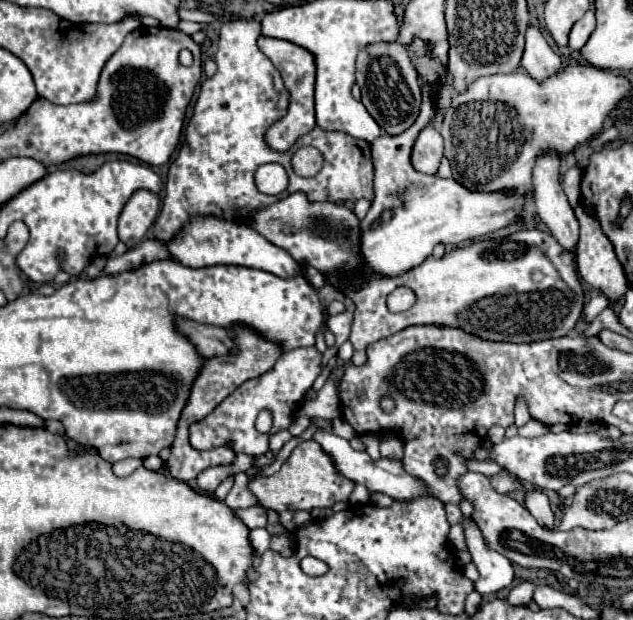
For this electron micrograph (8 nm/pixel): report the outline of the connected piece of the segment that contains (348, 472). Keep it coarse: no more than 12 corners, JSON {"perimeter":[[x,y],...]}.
{"perimeter":[[331,430],[313,440],[347,480],[393,500],[425,496],[399,460],[373,462]]}

